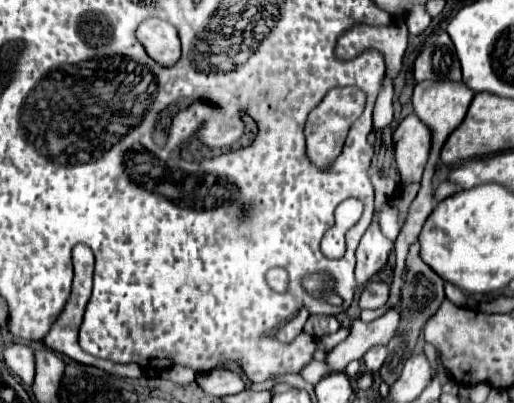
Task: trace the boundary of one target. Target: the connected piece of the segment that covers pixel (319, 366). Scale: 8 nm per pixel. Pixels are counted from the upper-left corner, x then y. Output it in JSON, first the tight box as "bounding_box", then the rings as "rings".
{"bounding_box":[300,360,332,385],"rings":[[[312,360],[301,370],[300,375],[308,383],[316,385],[321,378],[325,377],[331,372],[332,370],[324,361]]]}

